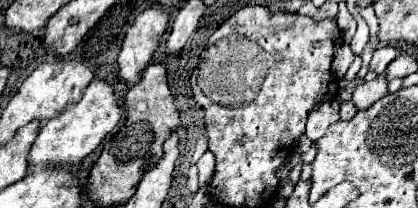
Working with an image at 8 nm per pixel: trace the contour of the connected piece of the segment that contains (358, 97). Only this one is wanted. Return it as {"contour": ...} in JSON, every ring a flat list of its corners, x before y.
{"contour":[[378,75,374,81,370,83,364,81,354,89,352,103,356,105,356,109,368,109,372,103,376,103,384,95,386,95,386,79,384,75]]}

